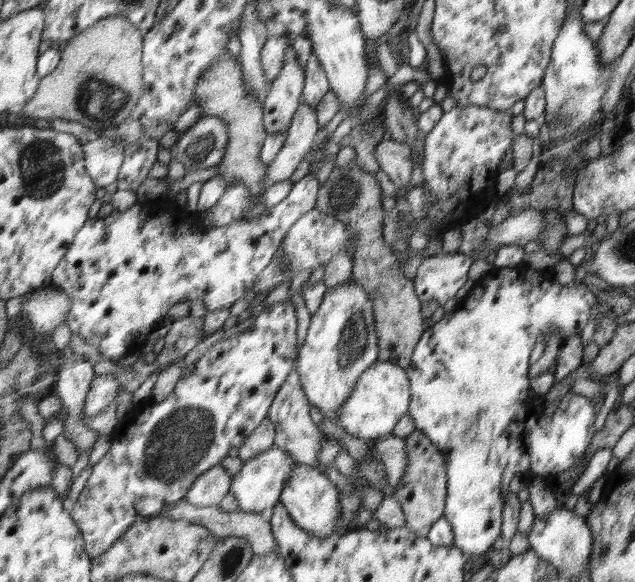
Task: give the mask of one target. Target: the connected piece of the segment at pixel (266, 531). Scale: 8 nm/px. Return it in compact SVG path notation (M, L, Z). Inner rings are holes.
M183 498L176 502L176 504L164 506L164 508L160 510L159 517L202 524L202 526L205 526L209 531L214 532L216 538L223 539L229 536L233 537L233 535L235 535L235 537L246 538L246 542L250 543L250 546L253 547L255 554L258 556L269 554L272 550L278 550L278 544L272 536L272 529L267 521L266 514L263 513L252 513L241 510L227 512L224 511L220 505L200 507L189 504Z

